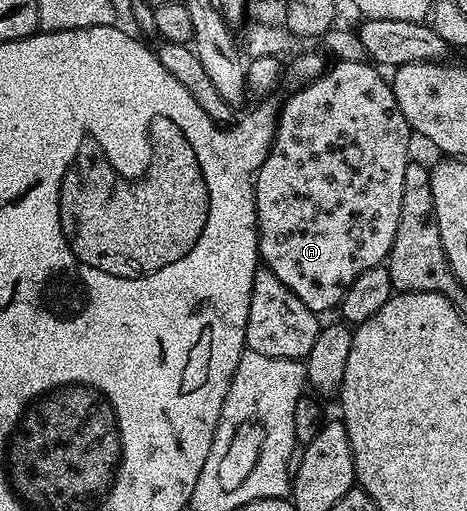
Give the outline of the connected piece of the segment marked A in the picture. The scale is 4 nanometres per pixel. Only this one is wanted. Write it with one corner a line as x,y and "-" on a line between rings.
335,60
321,77
311,81
309,85
295,88
295,93
280,105
278,114
278,130
274,140
270,142
270,154
264,159
254,179
254,202
258,208
258,256
261,264
288,287
308,307
312,313
325,315
329,309
337,310
341,306
344,295
352,283
356,283
356,275
364,275
372,267
383,264
390,256
392,239
396,239
396,227
400,223
400,203
404,199
404,171
412,164
410,157
410,124
404,119
400,107
394,98
394,91
389,80
386,81
378,73
373,64
366,61

